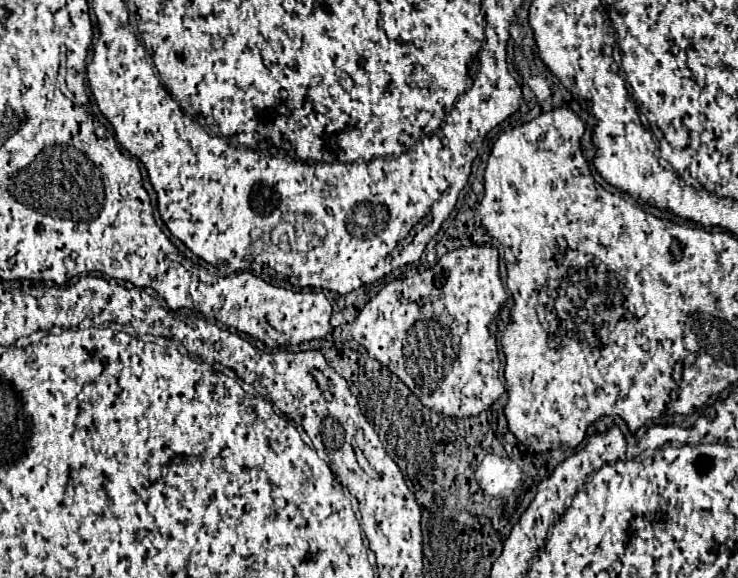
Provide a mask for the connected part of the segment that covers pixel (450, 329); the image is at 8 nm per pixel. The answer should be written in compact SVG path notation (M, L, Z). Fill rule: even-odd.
M471 244L469 248L457 248L453 252L443 254L435 266L411 276L411 278L403 278L403 280L393 280L389 282L379 294L375 294L359 312L359 316L353 322L353 338L367 348L369 356L379 360L383 366L387 366L393 374L397 374L397 378L421 400L421 404L425 408L431 408L443 416L451 416L451 418L469 418L469 416L477 416L483 410L487 410L503 392L503 384L499 380L499 354L497 354L497 344L495 344L495 334L497 334L497 318L499 312L505 308L507 304L507 292L501 284L501 276L499 276L499 252L497 248L489 246L489 244Z

